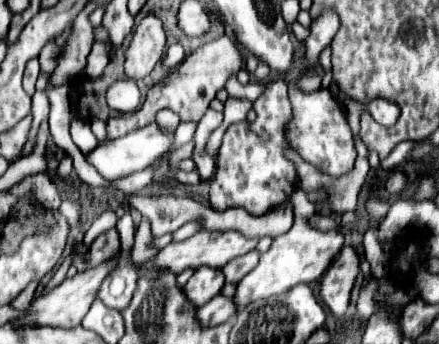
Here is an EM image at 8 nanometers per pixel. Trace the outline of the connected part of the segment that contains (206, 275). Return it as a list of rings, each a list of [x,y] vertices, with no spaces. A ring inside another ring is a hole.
[[[200,266],[182,290],[184,290],[184,296],[188,298],[188,302],[192,302],[192,306],[200,308],[206,302],[210,302],[216,294],[220,294],[222,286],[224,286],[224,274],[220,268]]]

